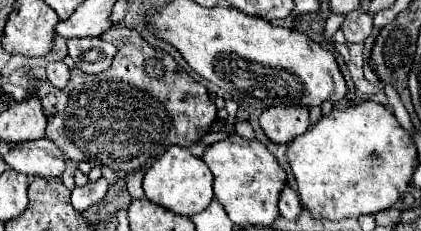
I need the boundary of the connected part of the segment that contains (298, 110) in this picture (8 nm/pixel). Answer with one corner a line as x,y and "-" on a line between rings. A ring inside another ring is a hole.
278,106
268,108
260,116
264,134
276,144
288,144
304,134
310,126
310,110
304,106

